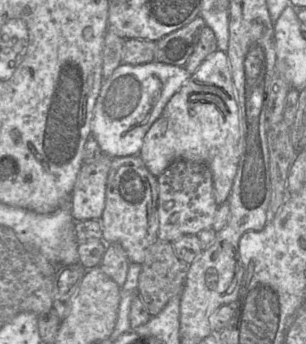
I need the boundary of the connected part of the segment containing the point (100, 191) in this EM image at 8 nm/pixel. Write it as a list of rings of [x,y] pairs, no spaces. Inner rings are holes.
[[[102,154],[96,161],[82,164],[71,194],[70,212],[74,221],[101,219],[112,159]]]

